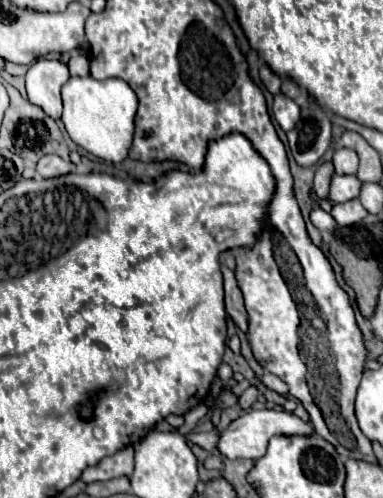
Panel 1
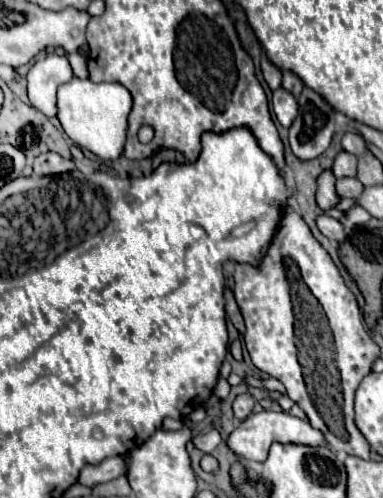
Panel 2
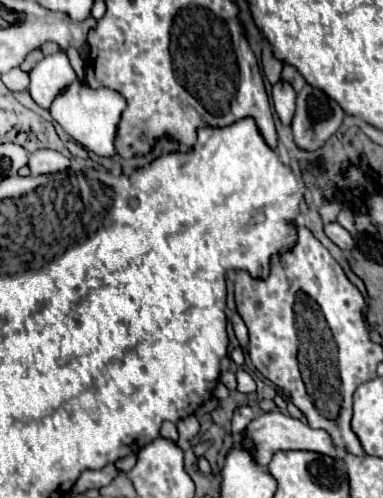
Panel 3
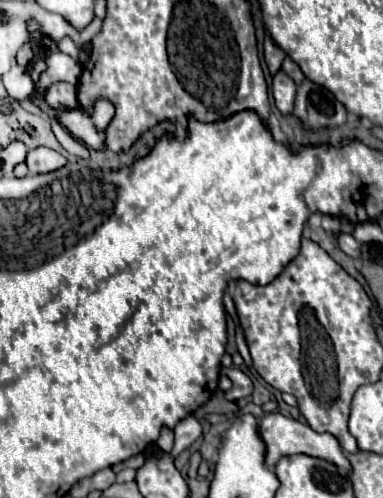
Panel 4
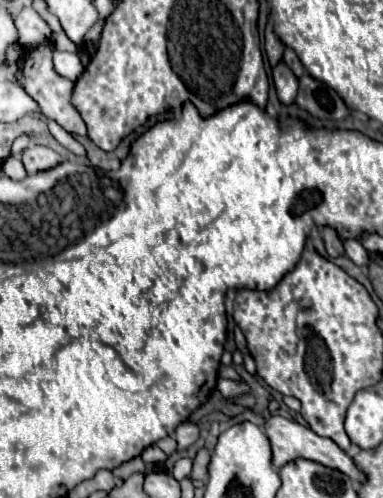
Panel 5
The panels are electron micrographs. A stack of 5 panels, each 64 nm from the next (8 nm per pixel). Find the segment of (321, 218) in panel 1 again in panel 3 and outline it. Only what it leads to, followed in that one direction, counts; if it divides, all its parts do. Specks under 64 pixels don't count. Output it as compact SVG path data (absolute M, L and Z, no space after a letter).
M328 222L328 224L324 224L324 234L326 234L338 248L342 248L344 252L348 252L348 250L354 248L352 236L350 236L338 222Z

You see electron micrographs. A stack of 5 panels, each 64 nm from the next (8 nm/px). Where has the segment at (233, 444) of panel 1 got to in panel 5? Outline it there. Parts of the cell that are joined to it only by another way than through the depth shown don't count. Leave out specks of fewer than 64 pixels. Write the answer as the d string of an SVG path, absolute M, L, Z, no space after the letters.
M270 416L266 420L266 426L264 426L264 432L270 440L270 446L272 446L272 466L274 470L282 468L286 462L290 460L296 460L296 458L306 458L306 460L314 460L314 462L320 462L328 468L336 468L340 472L344 472L346 476L350 476L352 480L356 482L362 482L364 480L364 474L356 468L356 464L352 462L352 458L338 448L338 444L330 438L324 438L324 436L318 436L316 432L312 432L308 426L302 426L298 424L296 420L288 420L284 416Z

